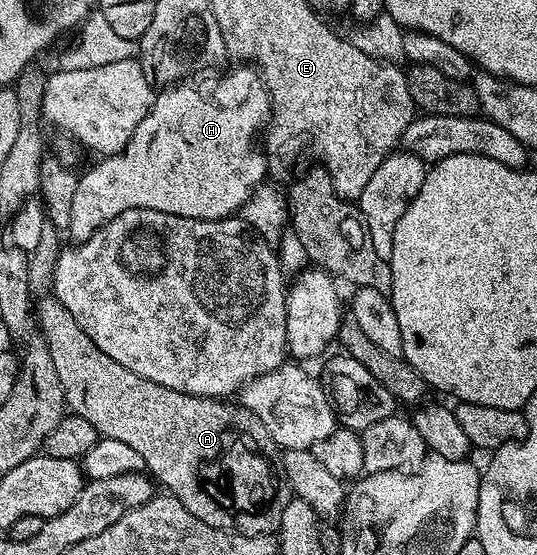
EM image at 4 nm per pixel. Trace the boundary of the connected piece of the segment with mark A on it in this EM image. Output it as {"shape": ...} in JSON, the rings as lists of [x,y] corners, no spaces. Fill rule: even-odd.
{"shape":[[[60,298],[45,299],[41,304],[39,302],[35,307],[35,319],[41,325],[40,334],[49,345],[49,352],[55,361],[55,371],[59,373],[59,381],[63,381],[63,389],[65,390],[65,401],[68,410],[72,414],[86,418],[95,425],[101,437],[114,439],[115,441],[123,441],[123,445],[127,445],[130,449],[135,449],[135,453],[139,453],[139,457],[143,457],[145,462],[145,471],[153,476],[159,483],[160,481],[177,494],[177,499],[190,512],[192,518],[203,521],[207,525],[216,527],[219,531],[228,531],[239,535],[263,535],[266,537],[280,532],[281,518],[283,517],[283,509],[289,504],[291,498],[291,490],[287,479],[285,478],[282,468],[275,465],[269,460],[269,455],[265,452],[264,443],[267,443],[266,436],[253,432],[254,420],[248,416],[239,417],[237,411],[233,407],[228,407],[228,402],[221,399],[204,399],[201,395],[188,395],[187,393],[179,393],[175,389],[167,389],[163,385],[159,385],[155,381],[147,381],[143,377],[139,377],[139,373],[131,373],[131,369],[127,369],[123,365],[119,365],[119,361],[111,361],[111,357],[107,357],[107,353],[103,353],[103,349],[99,349],[99,345],[95,345],[95,341],[91,341],[91,337],[87,337],[87,333],[75,321],[75,317],[61,304]]]}

